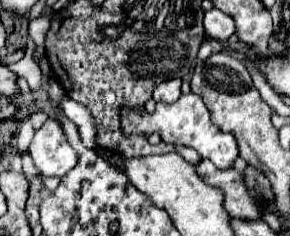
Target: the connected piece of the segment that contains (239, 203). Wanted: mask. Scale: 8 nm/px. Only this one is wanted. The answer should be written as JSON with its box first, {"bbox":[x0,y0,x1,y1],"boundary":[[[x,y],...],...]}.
{"bbox":[195,160,259,220],"boundary":[[[201,160],[195,166],[197,174],[211,186],[217,186],[225,192],[225,210],[231,214],[231,218],[239,220],[259,220],[259,204],[251,198],[247,192],[247,186],[243,184],[243,172],[229,168],[219,170],[209,160]]]}

